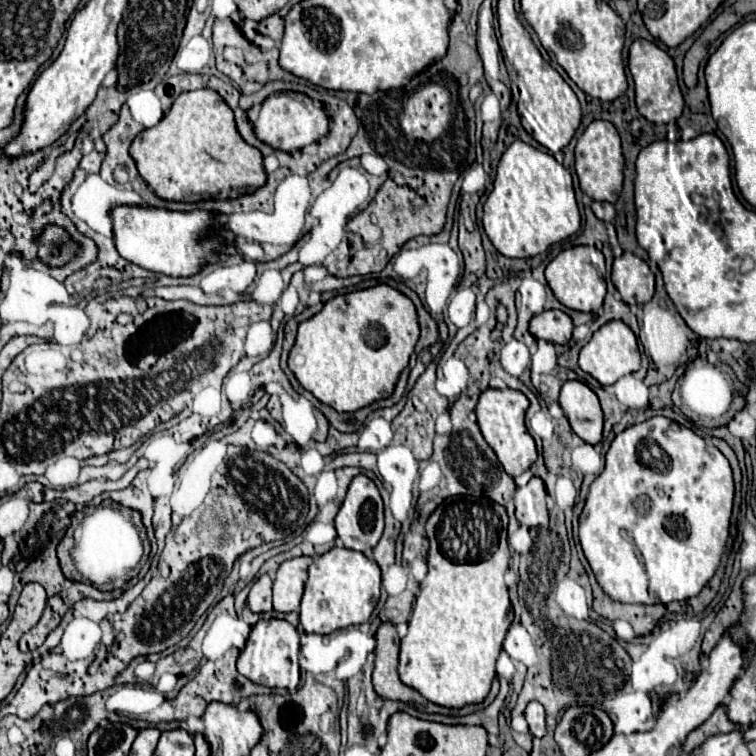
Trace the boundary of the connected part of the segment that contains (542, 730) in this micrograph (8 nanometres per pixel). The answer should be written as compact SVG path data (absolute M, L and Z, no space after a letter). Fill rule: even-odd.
M529 702L527 710L525 710L525 718L529 722L531 734L533 736L545 736L547 734L547 726L545 726L545 708L539 702Z

